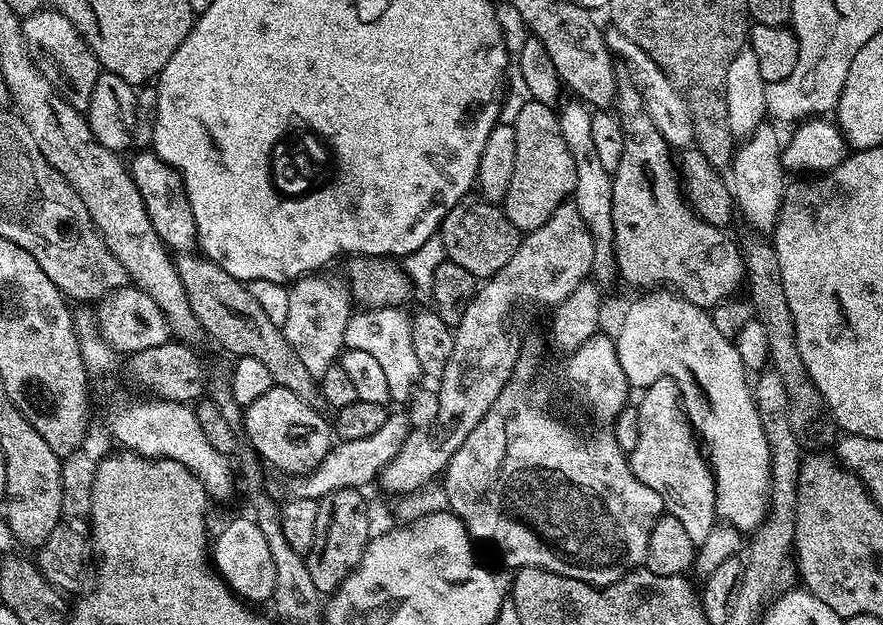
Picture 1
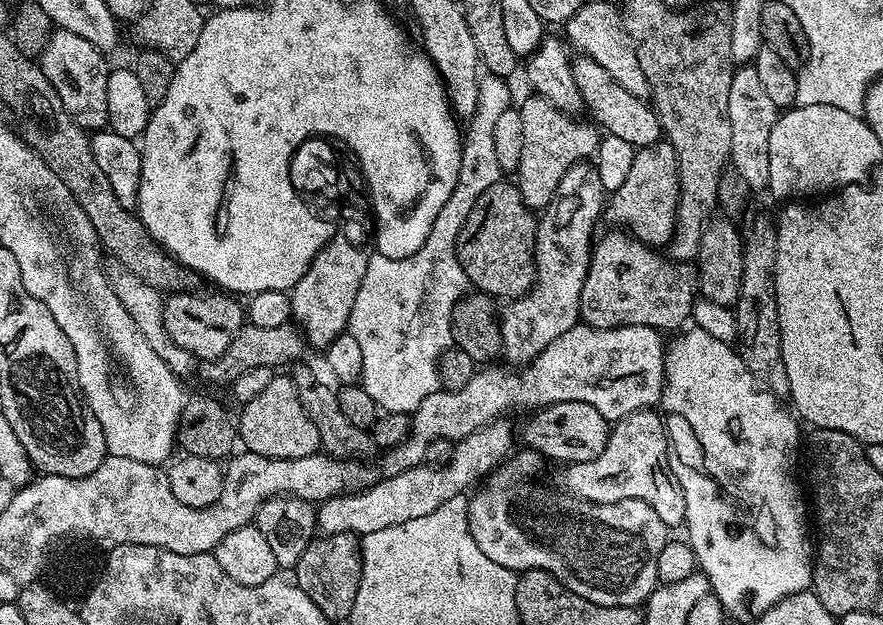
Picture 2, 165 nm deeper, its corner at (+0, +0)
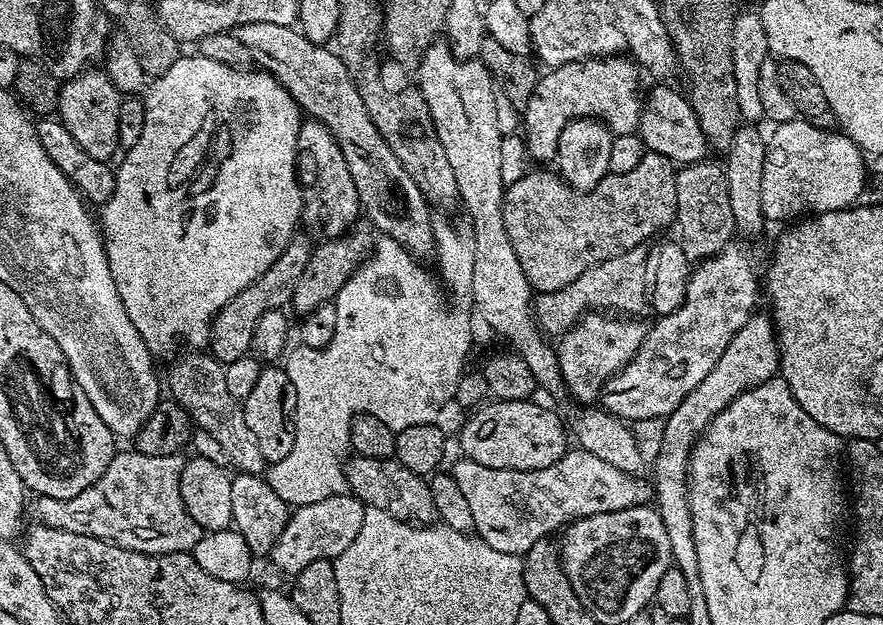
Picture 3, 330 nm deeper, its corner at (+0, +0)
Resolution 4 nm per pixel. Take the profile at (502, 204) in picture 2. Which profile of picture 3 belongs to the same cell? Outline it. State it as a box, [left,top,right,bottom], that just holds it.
[502,151,677,293]

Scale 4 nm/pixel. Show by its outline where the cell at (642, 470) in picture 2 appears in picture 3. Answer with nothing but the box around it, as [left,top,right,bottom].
[450,450,653,557]

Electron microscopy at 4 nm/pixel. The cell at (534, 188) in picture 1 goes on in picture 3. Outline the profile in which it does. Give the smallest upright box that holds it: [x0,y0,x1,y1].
[522,55,642,161]

